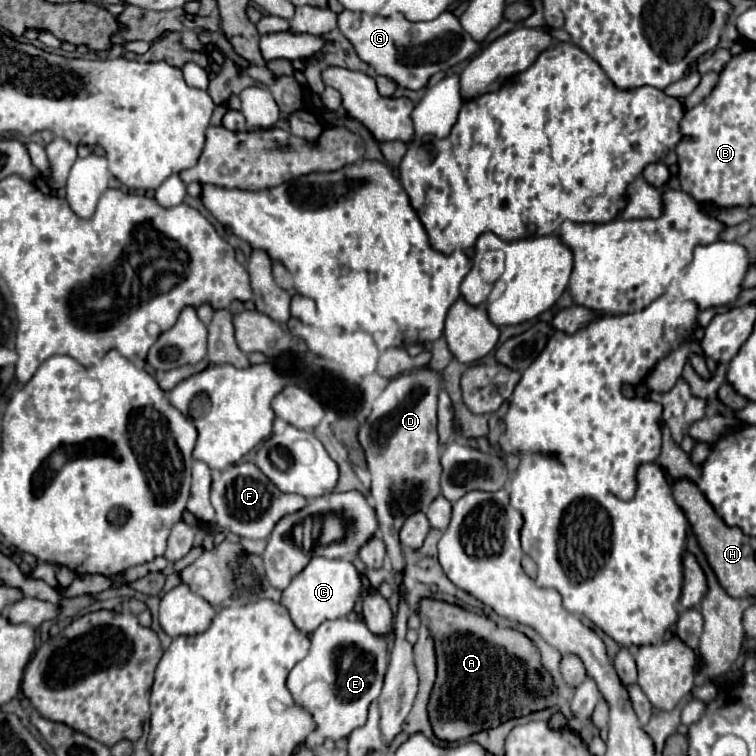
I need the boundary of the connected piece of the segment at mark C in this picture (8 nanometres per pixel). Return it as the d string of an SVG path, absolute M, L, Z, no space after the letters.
M317 556L295 576L295 582L283 590L281 604L289 610L293 624L301 632L311 634L325 620L347 618L353 612L355 602L361 598L361 590L361 574L351 560L329 560Z

